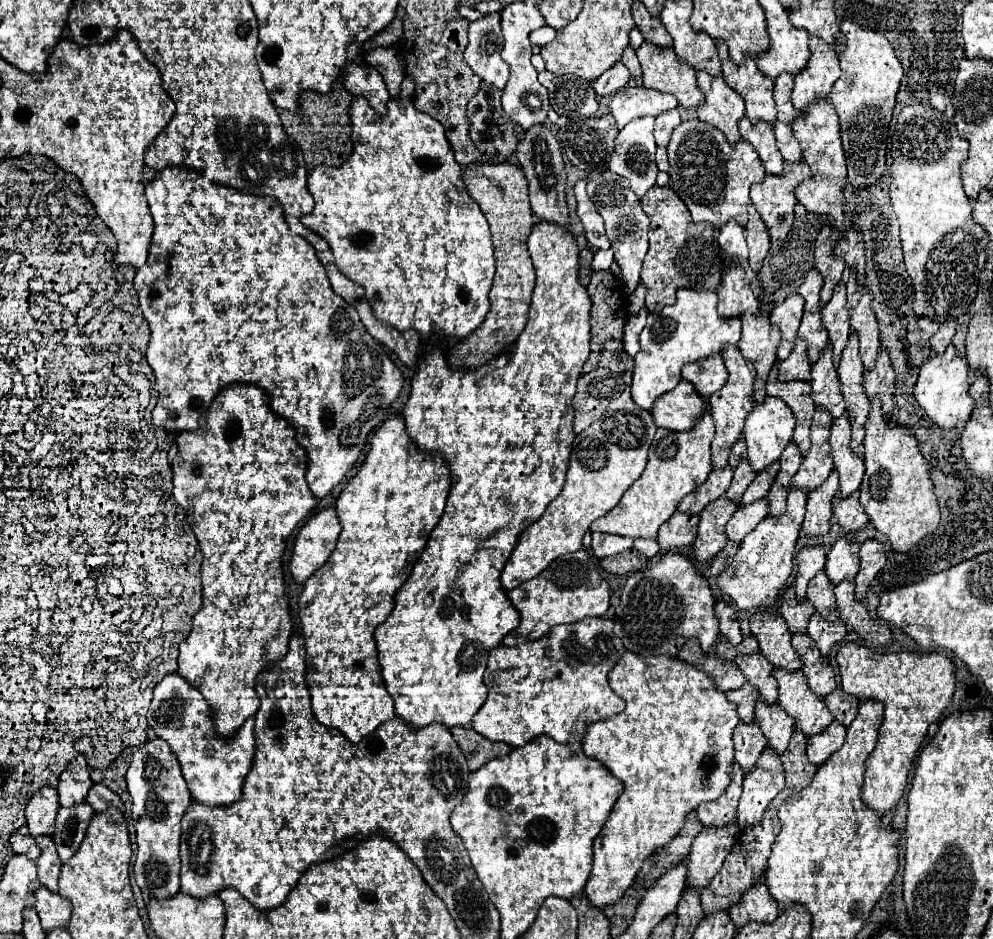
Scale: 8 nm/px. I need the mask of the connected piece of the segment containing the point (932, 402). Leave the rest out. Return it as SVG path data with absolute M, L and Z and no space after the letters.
M951 343L943 355L931 357L919 369L919 379L915 385L915 399L927 411L927 415L943 429L953 429L957 423L965 423L971 417L975 401L969 397L969 363L959 357L955 345Z

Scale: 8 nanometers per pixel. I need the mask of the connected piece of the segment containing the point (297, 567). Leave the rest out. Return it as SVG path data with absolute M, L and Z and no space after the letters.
M335 507L315 513L297 533L289 571L297 583L305 583L333 553L341 525Z

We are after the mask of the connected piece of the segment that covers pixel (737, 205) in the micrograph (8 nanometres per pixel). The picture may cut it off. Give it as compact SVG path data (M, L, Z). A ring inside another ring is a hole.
M699 119L683 121L667 145L669 155L669 187L683 199L693 221L707 221L723 227L729 219L737 219L743 227L747 221L749 187L765 177L765 167L751 143L739 139L731 145L721 131L701 123Z

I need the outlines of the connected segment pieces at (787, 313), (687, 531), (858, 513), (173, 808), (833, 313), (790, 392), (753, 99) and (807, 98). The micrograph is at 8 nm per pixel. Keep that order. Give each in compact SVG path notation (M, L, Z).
M797 293L789 295L783 303L775 305L775 309L771 313L771 321L781 331L781 343L779 343L779 349L777 349L777 357L781 361L787 359L791 349L793 349L793 341L797 337L801 315L803 315L803 299Z
M677 511L667 523L659 529L659 547L661 551L673 551L673 549L683 549L693 543L697 537L697 525L699 525L699 515L687 515Z
M857 491L845 499L833 499L833 513L837 517L837 523L847 533L855 533L869 523L869 517L865 515L865 509L859 503Z
M151 739L131 755L125 779L133 801L131 817L137 831L137 859L133 865L135 881L149 897L171 897L179 893L179 823L185 809L191 805L181 765L163 739Z
M839 283L833 291L831 301L821 309L823 325L829 331L829 341L833 345L833 363L837 365L841 359L841 351L845 349L849 337L849 315L847 315L847 293L845 283Z
M775 361L767 379L767 395L783 399L795 413L797 425L793 431L793 443L797 443L797 447L801 449L801 455L805 455L811 447L809 433L811 433L811 421L813 421L813 411L815 411L815 403L811 399L811 383L809 381L781 383L777 379L777 363L779 361Z
M717 43L717 51L727 85L731 85L745 99L745 113L749 121L757 123L763 119L767 123L773 123L777 119L777 109L773 101L773 81L767 75L761 75L755 65L755 59L745 59L743 65L735 65L729 59L725 43Z
M811 37L809 41L811 59L805 71L795 75L795 87L791 93L795 109L801 113L813 99L827 97L833 83L841 75L837 53L819 37Z

